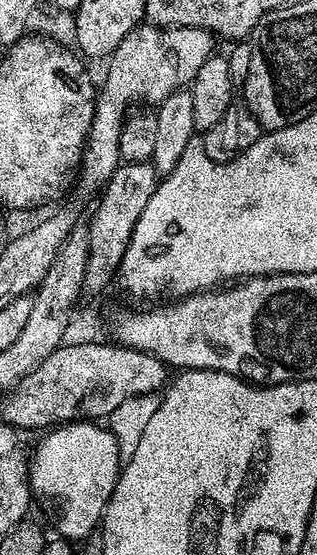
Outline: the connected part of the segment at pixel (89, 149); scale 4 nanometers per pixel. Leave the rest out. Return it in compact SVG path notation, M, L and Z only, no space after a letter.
M140 23L121 43L114 48L108 58L110 66L106 78L96 93L92 127L86 136L86 146L82 149L82 164L77 174L77 184L82 184L86 193L94 193L105 186L120 164L120 131L122 121L132 107L157 107L168 95L184 89L196 79L196 71L215 52L215 38L206 29L192 27L163 27Z

